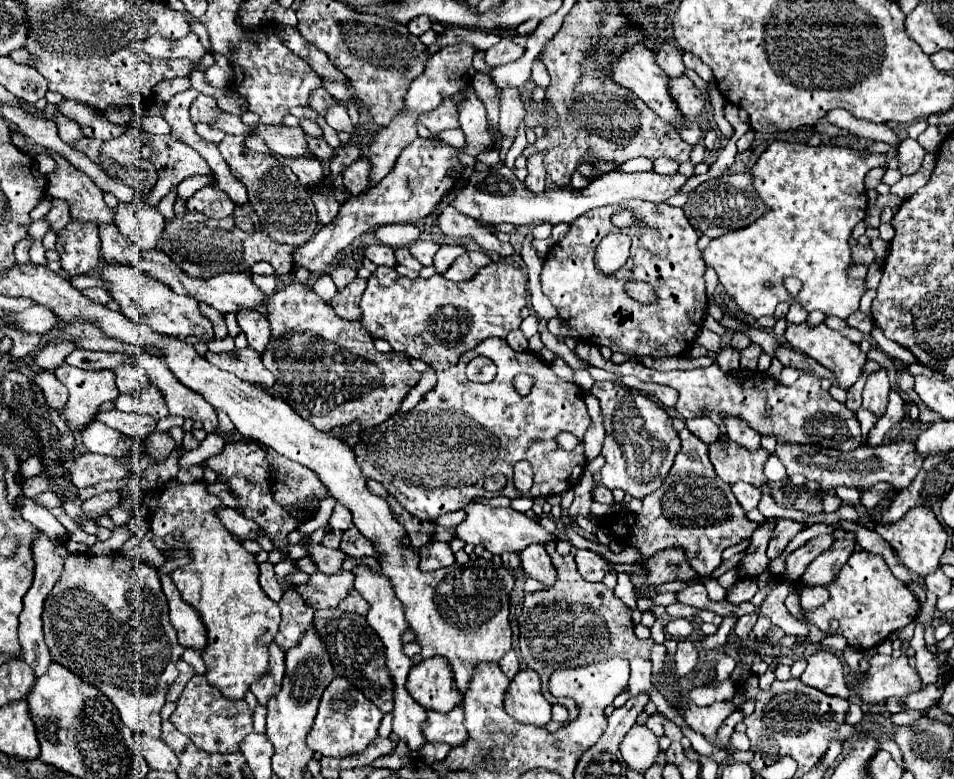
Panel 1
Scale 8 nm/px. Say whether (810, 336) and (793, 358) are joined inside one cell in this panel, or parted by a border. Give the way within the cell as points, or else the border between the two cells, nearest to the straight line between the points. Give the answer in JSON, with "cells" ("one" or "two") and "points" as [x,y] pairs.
{"cells":"two","points":[[785,343],[792,347],[792,349],[805,353],[829,368],[837,377],[839,387]]}

